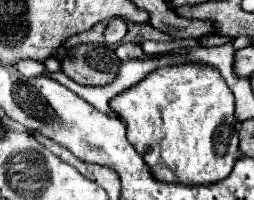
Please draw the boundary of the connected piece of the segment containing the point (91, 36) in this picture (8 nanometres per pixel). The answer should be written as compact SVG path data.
M99 22L99 24L95 24L91 30L67 38L67 40L63 42L63 48L73 48L73 46L83 44L83 42L103 42L103 32L105 32L105 22Z

